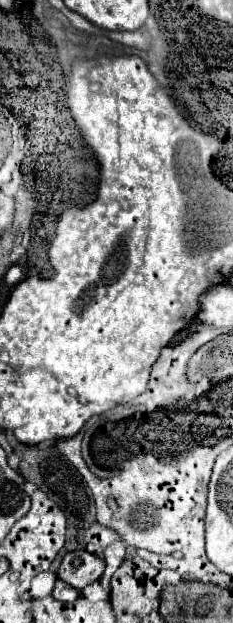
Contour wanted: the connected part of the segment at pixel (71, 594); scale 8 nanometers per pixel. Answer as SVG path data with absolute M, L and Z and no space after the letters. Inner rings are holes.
M56 579L56 587L54 587L52 595L54 595L54 599L58 599L58 601L72 603L72 601L76 601L76 599L80 597L80 591L76 591L74 587L66 585L62 579Z

